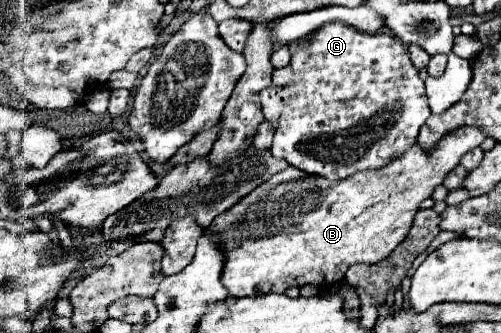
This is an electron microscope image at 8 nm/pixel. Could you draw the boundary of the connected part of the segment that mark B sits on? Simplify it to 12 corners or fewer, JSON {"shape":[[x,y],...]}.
{"shape":[[485,140],[419,142],[341,182],[261,184],[205,236],[229,296],[343,282],[407,236]]}

